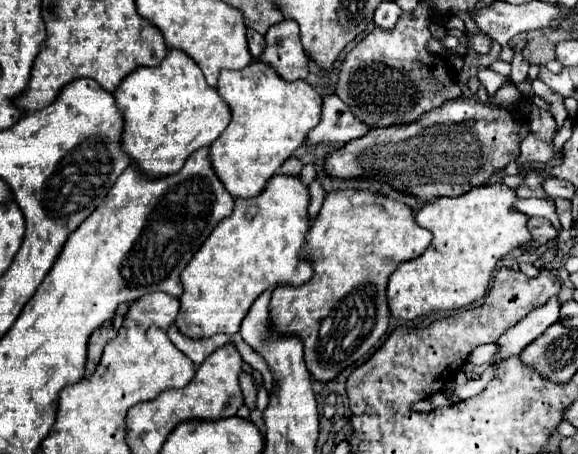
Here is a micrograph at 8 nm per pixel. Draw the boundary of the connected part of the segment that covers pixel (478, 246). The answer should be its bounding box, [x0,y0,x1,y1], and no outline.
[388,184,530,320]

